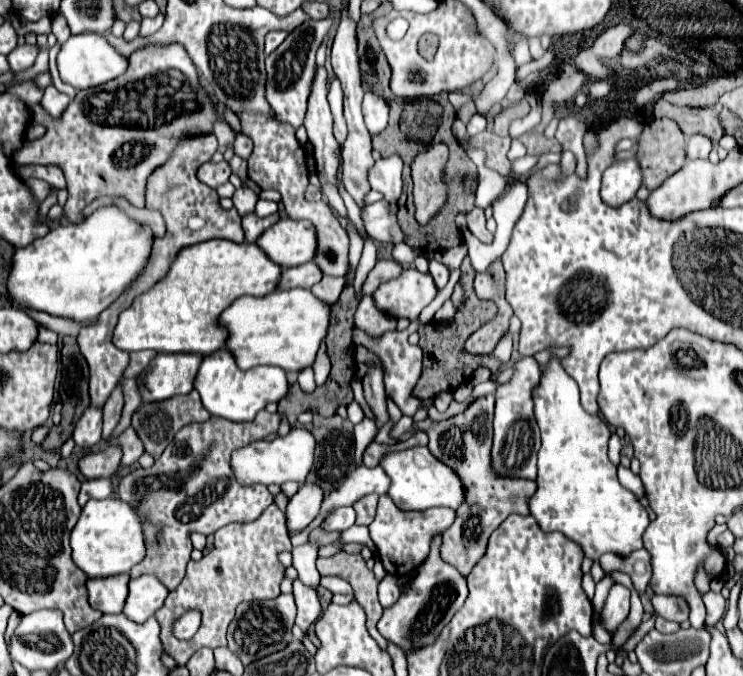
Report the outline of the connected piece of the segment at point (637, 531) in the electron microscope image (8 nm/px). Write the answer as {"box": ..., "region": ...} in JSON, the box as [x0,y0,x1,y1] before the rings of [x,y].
{"box":[529,358,649,560],"region":[[[553,358],[545,374],[541,376],[539,388],[533,392],[535,400],[535,416],[539,422],[541,448],[539,460],[537,460],[537,492],[529,498],[529,512],[539,522],[543,532],[561,532],[571,542],[579,544],[585,558],[599,560],[599,556],[611,552],[619,558],[627,558],[631,552],[643,548],[641,546],[641,534],[649,526],[647,510],[639,504],[635,494],[625,490],[617,480],[617,468],[607,458],[607,442],[609,442],[609,426],[601,416],[593,416],[583,410],[579,402],[579,390],[577,382],[561,370],[561,364],[557,358]]]}

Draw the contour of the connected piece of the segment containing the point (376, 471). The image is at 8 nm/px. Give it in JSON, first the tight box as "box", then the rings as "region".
{"box":[291,466,389,547],"region":[[[359,466],[355,468],[337,488],[325,494],[319,516],[311,522],[303,531],[291,537],[293,547],[305,544],[313,528],[317,528],[323,518],[327,518],[335,508],[341,506],[353,506],[357,500],[361,500],[367,494],[385,494],[389,488],[389,476],[381,470],[381,466],[367,468]]]}

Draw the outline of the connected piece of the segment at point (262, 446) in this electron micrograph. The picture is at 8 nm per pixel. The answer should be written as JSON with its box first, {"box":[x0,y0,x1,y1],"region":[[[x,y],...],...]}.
{"box":[231,428,315,486],"region":[[[291,428],[289,434],[279,436],[275,440],[257,440],[249,446],[237,448],[231,456],[231,466],[235,472],[237,482],[241,486],[253,486],[253,484],[283,484],[283,482],[305,482],[311,466],[313,466],[313,454],[315,454],[315,442],[313,434],[305,428]]]}

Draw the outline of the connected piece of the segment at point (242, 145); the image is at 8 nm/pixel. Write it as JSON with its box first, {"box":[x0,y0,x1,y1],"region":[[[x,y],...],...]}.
{"box":[233,134,253,158],"region":[[[239,134],[239,136],[235,138],[235,148],[233,148],[233,150],[235,150],[237,156],[241,156],[241,158],[249,158],[249,154],[251,154],[251,150],[253,150],[253,142],[251,142],[251,138]]]}

